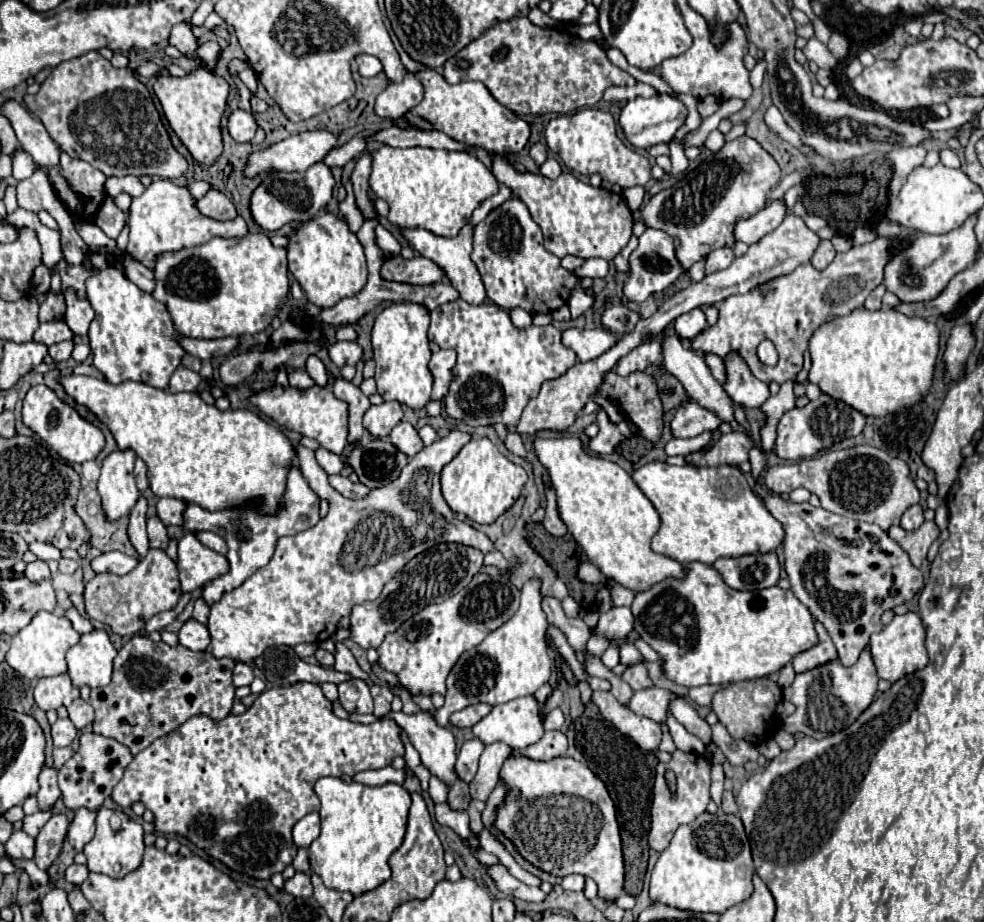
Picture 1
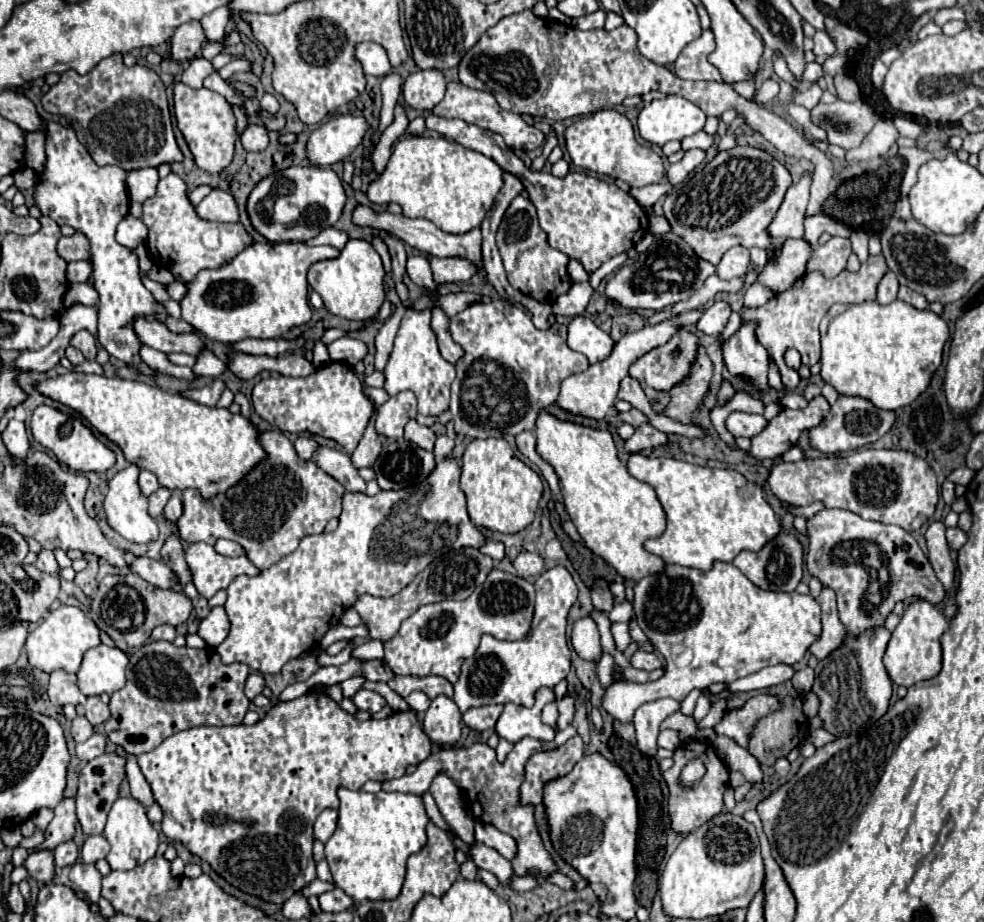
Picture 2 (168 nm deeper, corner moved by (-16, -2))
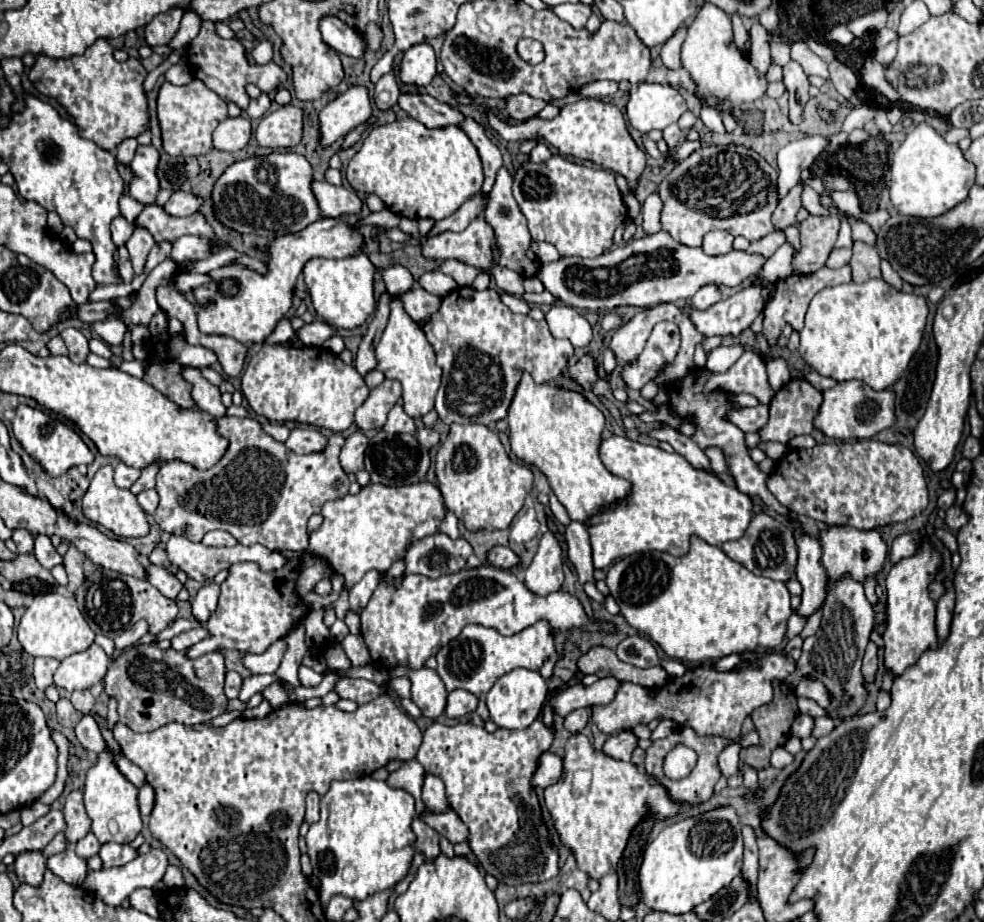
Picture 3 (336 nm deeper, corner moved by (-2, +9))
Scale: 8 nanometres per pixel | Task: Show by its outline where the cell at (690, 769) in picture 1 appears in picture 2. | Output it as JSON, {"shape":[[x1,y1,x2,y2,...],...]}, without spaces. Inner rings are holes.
{"shape":[[692,740,686,744,680,744,674,752,674,766,670,770,664,772,668,790,670,790,670,802,668,802,668,812,670,812,670,820,672,820,672,830,678,834,690,834,696,828,700,828,704,822,708,822,710,818,714,818,716,814,720,814,722,810,722,794,728,786,728,768,722,764,722,760,716,756,712,744,708,742,700,742,700,740],[690,760,702,760,702,764,706,766,706,774,702,776,702,780,692,786,692,788,684,788,678,778,682,774,682,768,690,762]]}

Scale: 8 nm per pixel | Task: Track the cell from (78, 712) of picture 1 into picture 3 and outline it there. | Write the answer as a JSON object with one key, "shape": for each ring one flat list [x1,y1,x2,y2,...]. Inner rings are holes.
{"shape":[[84,689,84,691,74,691,72,697,70,697,70,701,72,701,72,705,74,705,80,713,90,713,92,707,94,707,94,697,90,695,88,689]]}

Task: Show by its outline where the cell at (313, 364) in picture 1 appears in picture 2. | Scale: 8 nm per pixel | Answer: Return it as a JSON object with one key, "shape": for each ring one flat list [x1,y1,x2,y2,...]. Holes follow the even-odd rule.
{"shape":[[316,342,316,346,314,346,314,366,316,366,316,368,322,368,328,360,330,360,330,354,328,354,326,344]]}

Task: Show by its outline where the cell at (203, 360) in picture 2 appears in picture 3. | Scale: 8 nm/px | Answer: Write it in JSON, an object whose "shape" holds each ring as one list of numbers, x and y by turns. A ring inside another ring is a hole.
{"shape":[[168,317,168,331,174,335,170,341,170,357,190,367,208,367,218,361,216,353,206,347,194,347,182,337,182,323,176,317]]}

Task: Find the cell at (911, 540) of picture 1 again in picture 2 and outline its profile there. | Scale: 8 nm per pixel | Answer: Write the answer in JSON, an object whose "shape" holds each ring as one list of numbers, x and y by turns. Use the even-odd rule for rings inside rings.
{"shape":[[946,528,946,540,950,550,960,550,966,542,966,532,962,532,960,528]]}

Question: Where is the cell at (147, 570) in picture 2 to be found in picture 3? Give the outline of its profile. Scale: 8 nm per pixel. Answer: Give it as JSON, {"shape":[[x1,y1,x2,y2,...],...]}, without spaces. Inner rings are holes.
{"shape":[[148,565,148,581,168,599,176,599,182,589,182,583,174,575,170,575,164,567,156,565]]}

